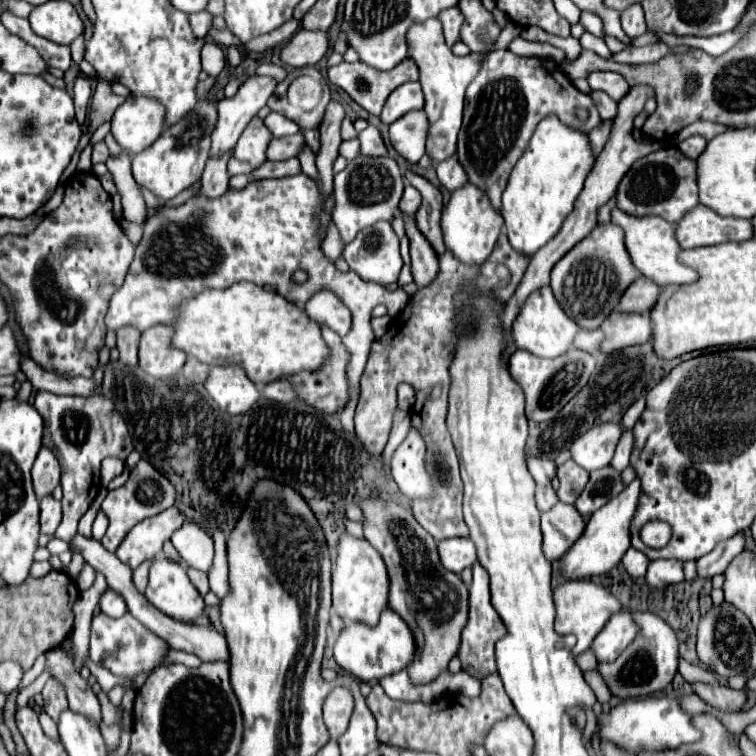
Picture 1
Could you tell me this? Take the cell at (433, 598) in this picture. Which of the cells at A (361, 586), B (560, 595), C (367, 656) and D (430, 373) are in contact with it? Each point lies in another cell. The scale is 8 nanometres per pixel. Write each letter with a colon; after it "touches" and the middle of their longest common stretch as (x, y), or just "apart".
A: touches (385, 566)
B: apart
C: touches (411, 632)
D: touches (421, 525)

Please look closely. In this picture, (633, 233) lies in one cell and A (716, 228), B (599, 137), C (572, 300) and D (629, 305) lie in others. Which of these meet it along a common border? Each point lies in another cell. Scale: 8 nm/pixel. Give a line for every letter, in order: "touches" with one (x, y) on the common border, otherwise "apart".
A: touches (676, 238)
B: apart
C: touches (626, 247)
D: touches (651, 280)

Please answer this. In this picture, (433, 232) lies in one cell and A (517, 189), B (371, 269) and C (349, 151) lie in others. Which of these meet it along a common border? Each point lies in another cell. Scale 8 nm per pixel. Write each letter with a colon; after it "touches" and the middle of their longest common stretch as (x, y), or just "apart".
A: apart
B: apart
C: apart

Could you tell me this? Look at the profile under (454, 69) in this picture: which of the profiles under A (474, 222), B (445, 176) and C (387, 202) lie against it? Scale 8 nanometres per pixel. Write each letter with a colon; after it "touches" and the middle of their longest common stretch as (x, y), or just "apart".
A: apart
B: touches (445, 159)
C: apart

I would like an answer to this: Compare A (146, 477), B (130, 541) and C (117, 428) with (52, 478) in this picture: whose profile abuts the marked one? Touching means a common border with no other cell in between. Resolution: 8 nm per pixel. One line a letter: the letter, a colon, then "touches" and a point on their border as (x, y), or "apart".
A: apart
B: apart
C: touches (60, 470)

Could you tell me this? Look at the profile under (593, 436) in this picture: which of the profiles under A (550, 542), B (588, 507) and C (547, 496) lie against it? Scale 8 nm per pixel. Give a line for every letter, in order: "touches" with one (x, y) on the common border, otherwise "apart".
A: apart
B: touches (599, 468)
C: apart

